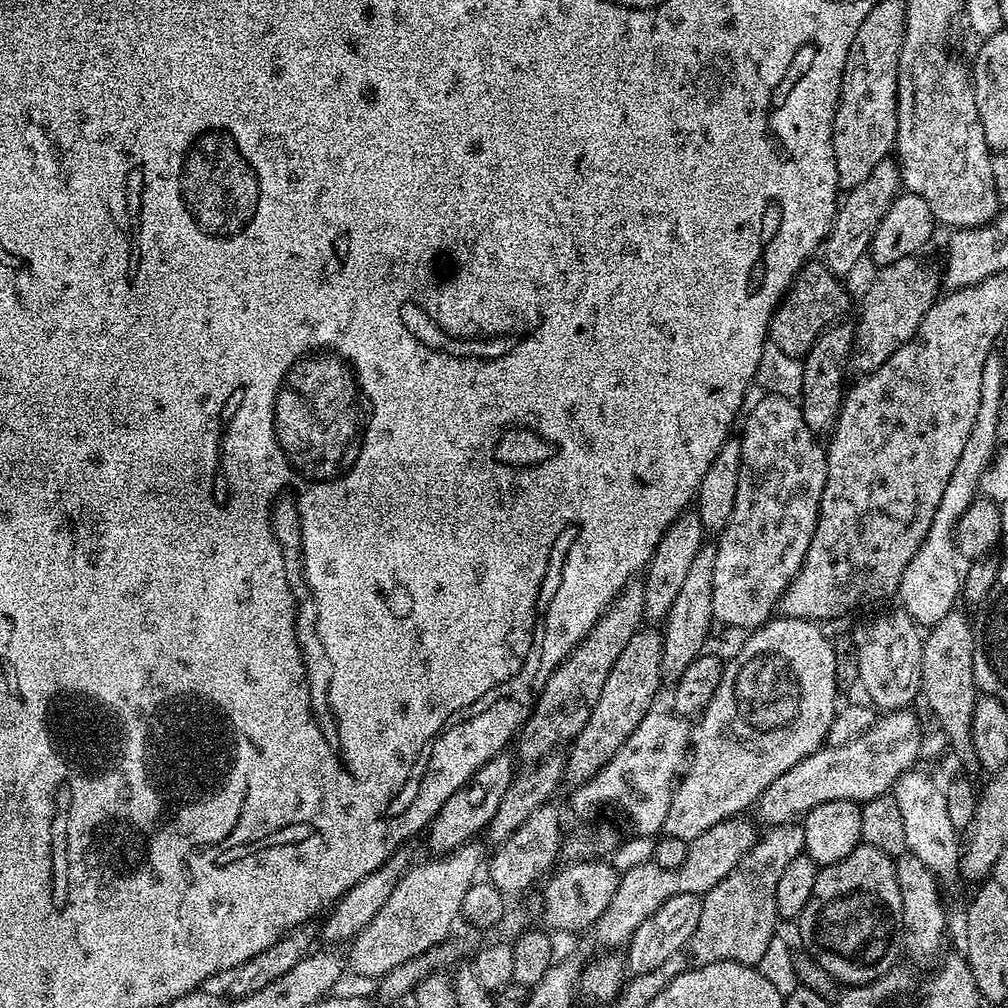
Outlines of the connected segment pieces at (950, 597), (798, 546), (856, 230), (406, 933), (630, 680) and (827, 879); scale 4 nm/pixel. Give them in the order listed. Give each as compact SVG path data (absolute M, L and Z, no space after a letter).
M999 355L988 356L982 370L982 395L978 408L978 417L974 420L974 427L966 438L965 449L962 450L950 479L946 482L938 509L935 510L934 522L927 531L927 538L915 552L909 566L903 571L902 582L897 592L901 607L911 615L915 622L924 628L936 625L950 611L955 609L955 600L961 593L962 572L956 551L955 530L958 518L969 509L978 498L980 480L995 456L999 440L997 438L998 406L1001 405L1002 390L1006 386L1004 380L1004 366Z
M761 395L761 400L747 409L744 420L744 433L738 436L740 445L742 446L742 467L738 474L738 498L734 498L734 514L730 514L730 522L719 533L718 539L715 541L716 557L714 558L714 602L712 603L712 618L717 625L729 624L732 628L748 628L747 630L755 630L767 624L773 619L774 613L777 611L778 605L784 591L790 586L790 582L798 574L798 570L802 566L802 562L806 558L806 550L810 550L810 542L814 538L814 530L818 526L818 510L822 502L822 490L826 486L826 470L828 469L828 453L823 443L819 444L817 433L810 430L810 426L806 426L806 418L802 418L802 410L799 403L795 399L786 397L778 397L773 395Z
M889 158L878 162L878 166L874 166L874 171L866 177L866 182L849 188L843 193L836 210L836 217L828 231L828 237L818 249L823 264L835 276L844 278L849 270L853 269L854 262L869 251L875 231L882 223L882 218L886 216L886 212L890 210L891 204L901 192L899 163Z
M469 842L456 848L447 854L437 855L435 858L428 858L425 864L413 863L402 878L398 878L398 886L386 898L386 903L374 918L370 918L368 927L363 928L356 939L351 941L348 956L352 959L352 968L360 976L374 976L381 978L391 971L393 967L402 966L412 958L418 958L423 951L436 946L443 940L453 935L456 920L461 919L462 898L470 890L472 884L478 880L476 871L481 871L482 861L485 859L484 852L479 848L479 843Z
M641 627L634 638L626 642L626 650L622 650L618 662L614 662L614 670L610 670L610 678L606 678L606 686L602 686L602 698L598 698L598 706L594 706L594 714L590 714L586 726L582 726L582 730L567 749L569 752L566 752L562 779L565 785L585 784L614 756L618 746L622 746L622 742L626 742L626 738L630 738L630 734L638 730L638 722L642 722L642 718L653 711L652 699L655 698L660 684L662 685L660 662L664 637L657 629L655 632L652 628L655 627Z
M860 843L850 850L842 862L825 864L817 871L814 894L798 917L800 940L803 951L836 979L837 985L865 984L882 978L891 968L897 967L896 955L902 952L902 894L898 890L896 865L893 857L886 855L878 846Z

